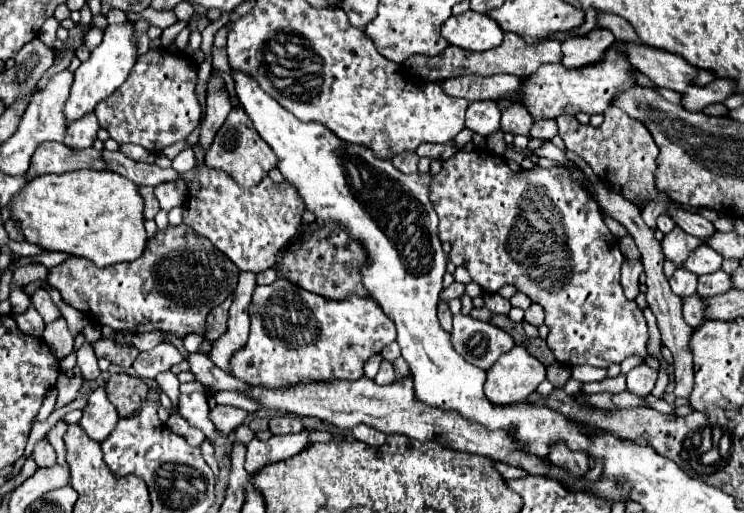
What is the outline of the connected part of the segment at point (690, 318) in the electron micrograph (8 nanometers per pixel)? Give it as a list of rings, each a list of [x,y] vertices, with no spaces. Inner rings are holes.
[[[699,295],[683,299],[683,319],[689,327],[697,327],[703,321],[703,303]]]

